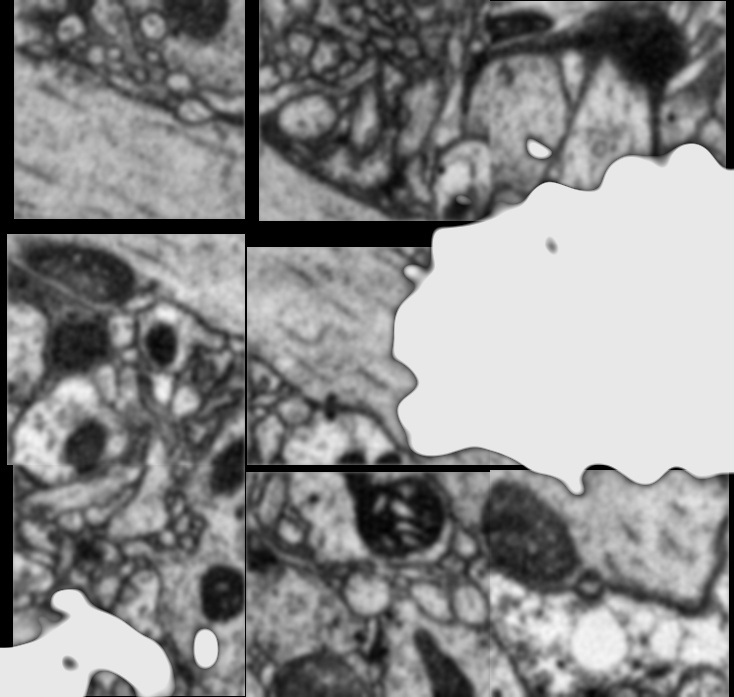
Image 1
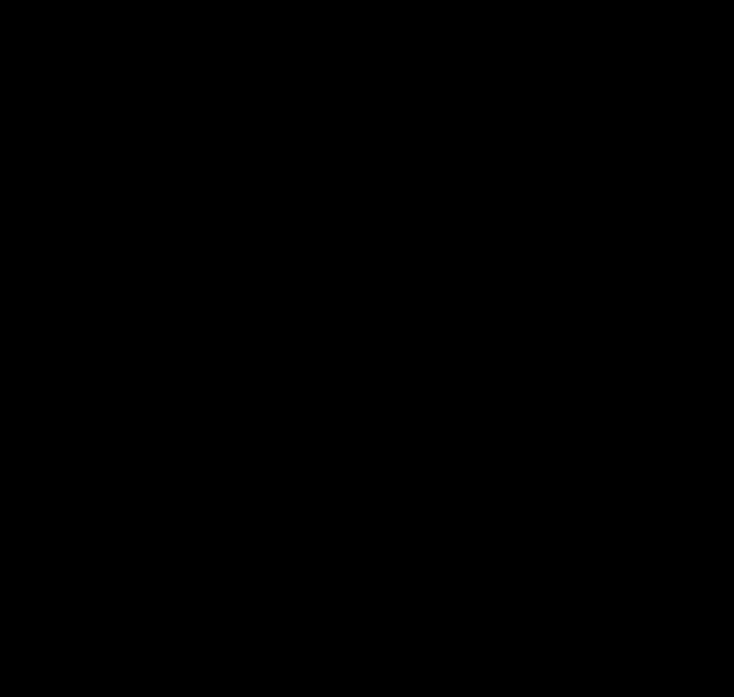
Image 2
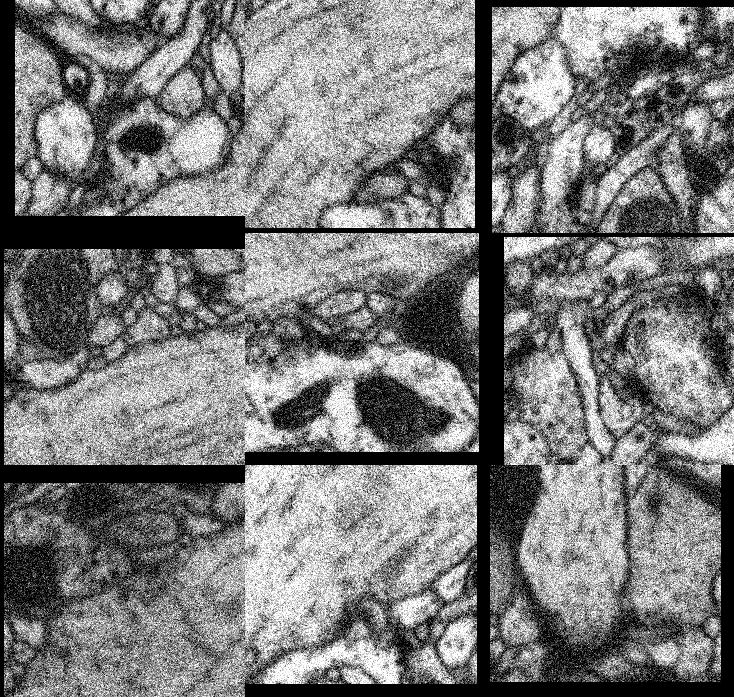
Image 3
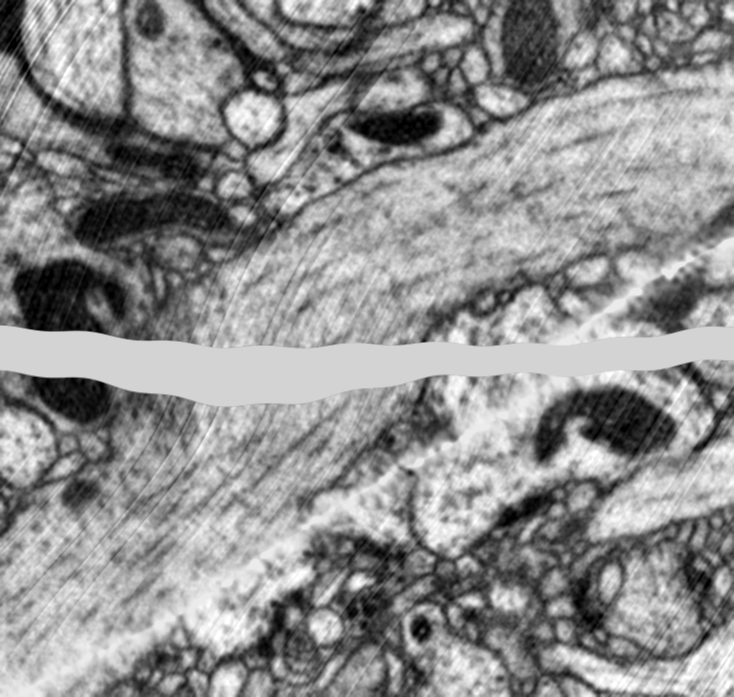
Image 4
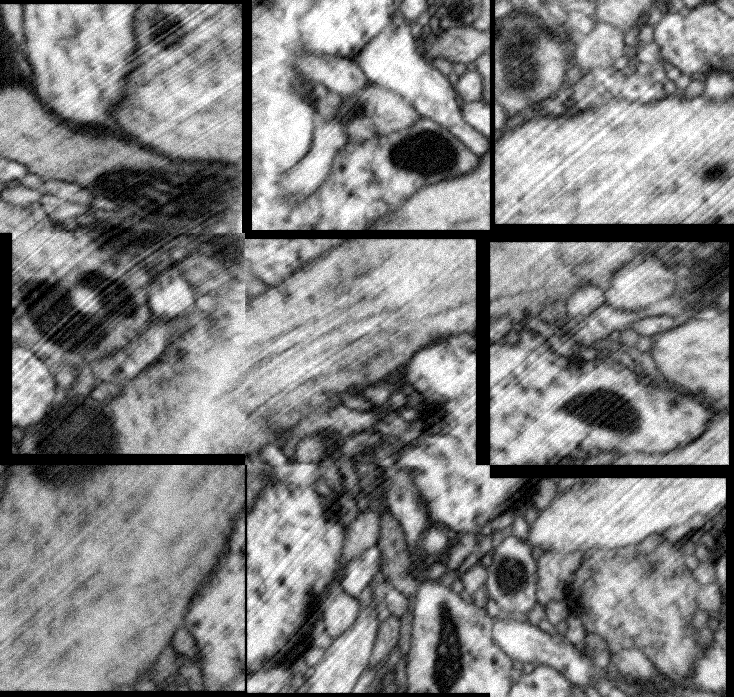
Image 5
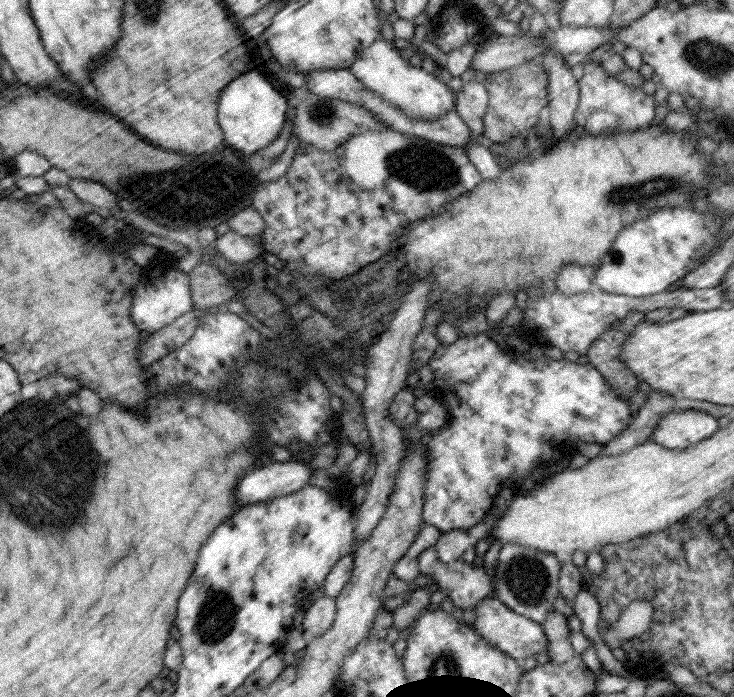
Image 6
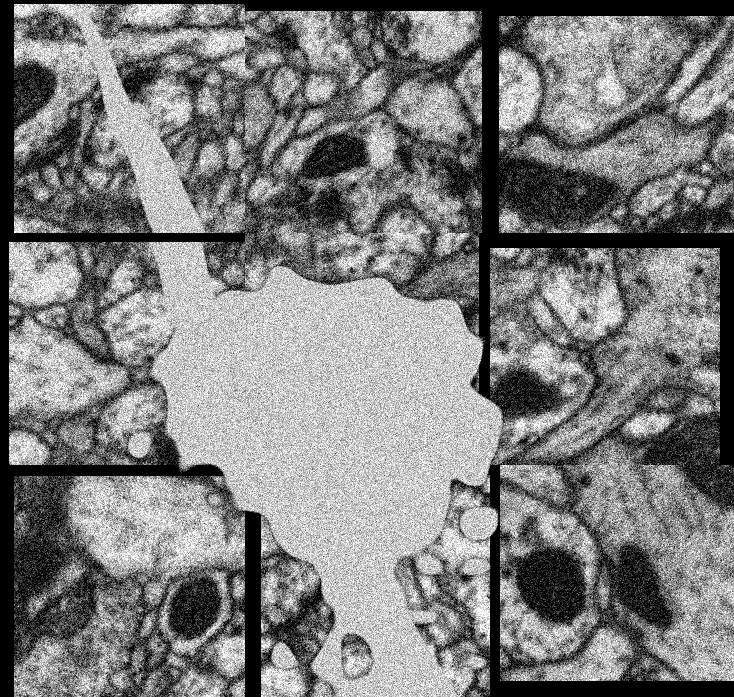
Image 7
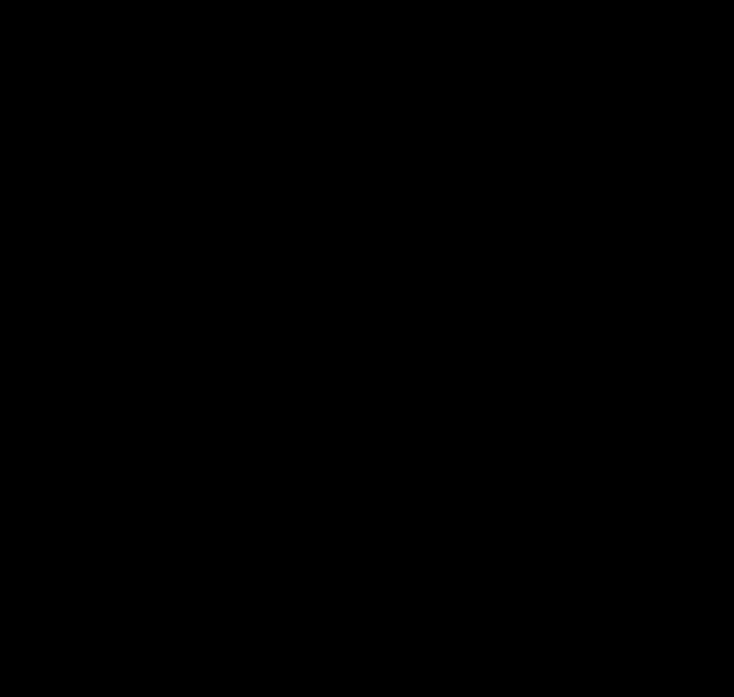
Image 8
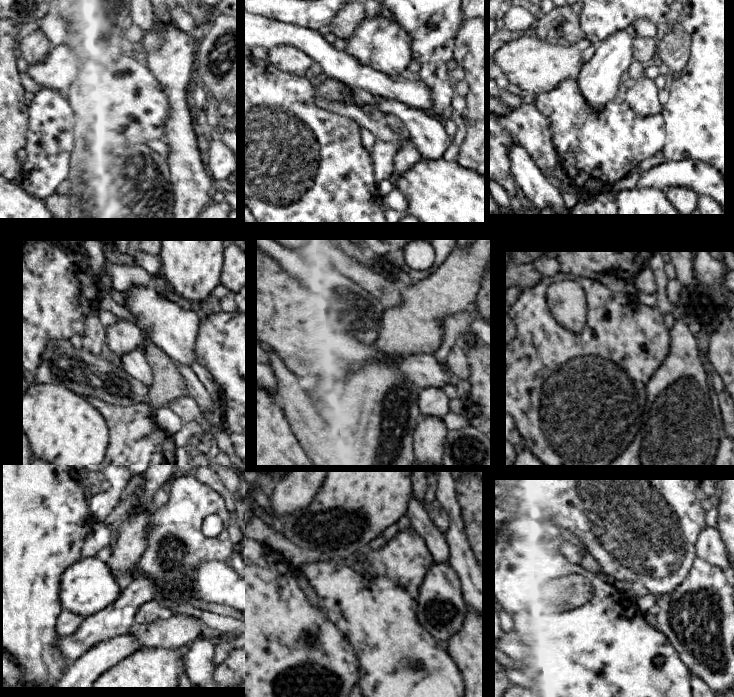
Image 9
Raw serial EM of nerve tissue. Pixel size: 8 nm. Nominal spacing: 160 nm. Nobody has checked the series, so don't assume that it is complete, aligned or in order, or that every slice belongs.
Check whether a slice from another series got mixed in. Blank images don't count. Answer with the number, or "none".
9

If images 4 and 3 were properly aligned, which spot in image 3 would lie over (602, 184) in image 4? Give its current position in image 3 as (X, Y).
(127, 455)

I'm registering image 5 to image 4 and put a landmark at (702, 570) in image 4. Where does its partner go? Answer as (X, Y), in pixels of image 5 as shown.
(687, 575)

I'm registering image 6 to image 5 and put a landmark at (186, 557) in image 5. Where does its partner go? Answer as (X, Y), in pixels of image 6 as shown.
(186, 555)

